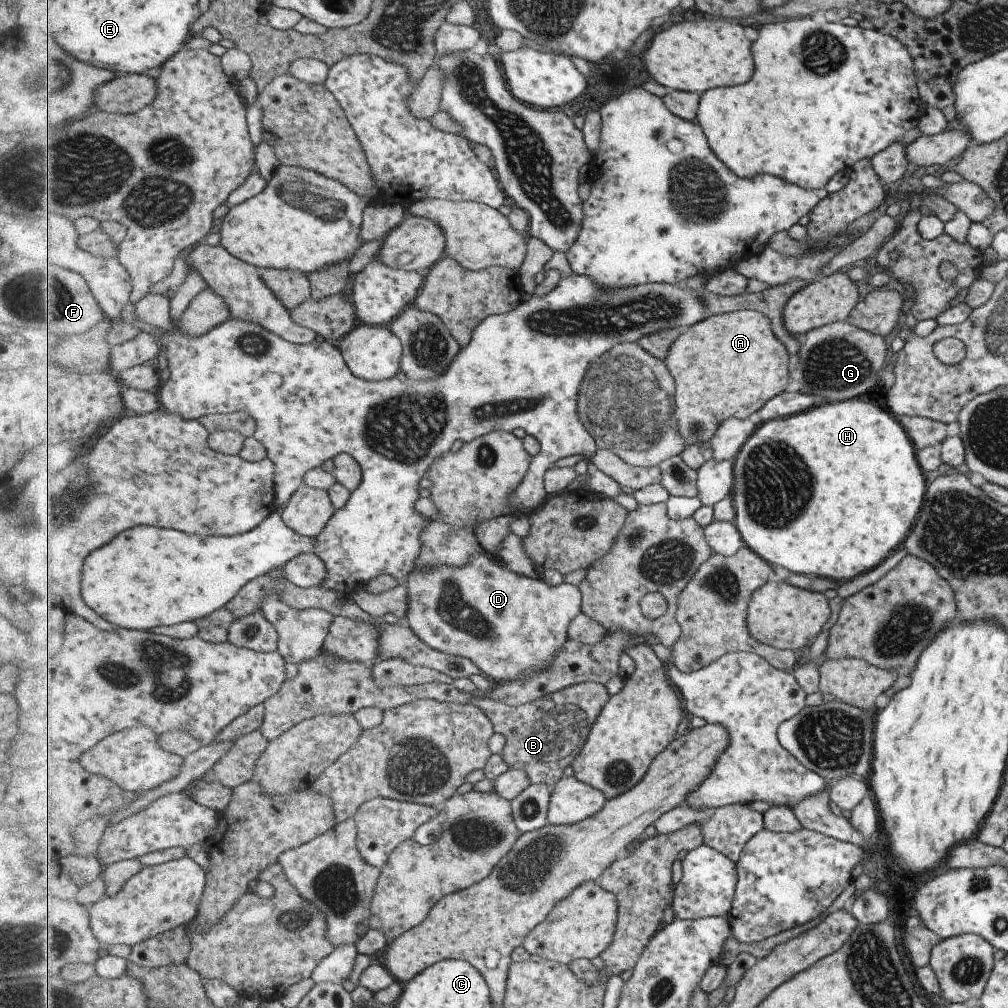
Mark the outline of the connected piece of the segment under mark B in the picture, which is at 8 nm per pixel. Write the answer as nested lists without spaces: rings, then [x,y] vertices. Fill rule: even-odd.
[[[589,681],[564,688],[516,707],[489,698],[475,698],[475,700],[471,700],[470,704],[484,710],[485,714],[492,719],[494,732],[505,736],[506,745],[502,757],[511,769],[524,771],[533,785],[554,786],[565,776],[565,770],[569,770],[569,765],[572,765],[576,758],[580,757],[579,752],[584,749],[583,746],[592,732],[592,726],[600,716],[609,697],[611,694],[604,684]]]

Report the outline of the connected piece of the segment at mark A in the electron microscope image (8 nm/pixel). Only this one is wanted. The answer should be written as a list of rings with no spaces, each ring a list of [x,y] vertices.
[[[742,310],[711,315],[683,330],[674,342],[664,363],[676,379],[676,419],[680,435],[690,447],[697,443],[709,443],[720,426],[730,418],[754,418],[760,408],[789,386],[789,354],[774,333],[771,319],[754,310]]]

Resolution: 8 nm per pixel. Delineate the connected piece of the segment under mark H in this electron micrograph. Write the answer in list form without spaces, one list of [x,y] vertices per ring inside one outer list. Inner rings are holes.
[[[853,397],[844,401],[829,403],[819,401],[816,406],[803,412],[769,422],[759,423],[753,436],[743,445],[734,460],[735,484],[732,497],[736,506],[736,525],[742,534],[745,544],[757,551],[772,566],[782,566],[793,573],[801,573],[813,577],[825,577],[837,582],[847,582],[874,568],[897,548],[914,523],[926,489],[922,470],[916,461],[916,451],[905,434],[902,426],[875,402],[859,400]]]

